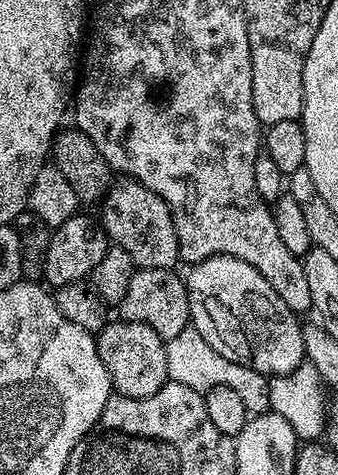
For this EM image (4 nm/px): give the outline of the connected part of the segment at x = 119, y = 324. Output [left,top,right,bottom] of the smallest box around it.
[95,319,167,397]

